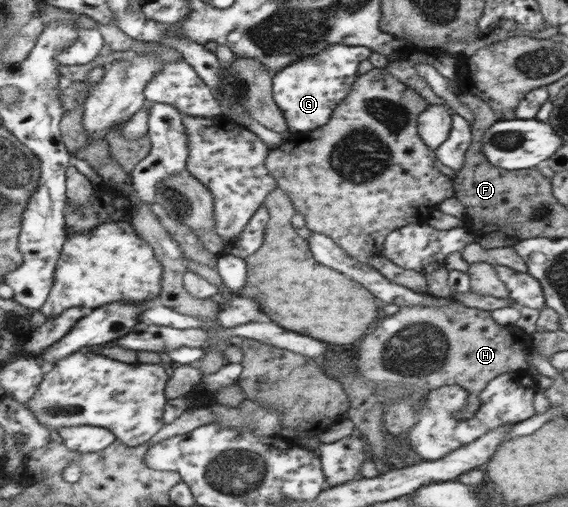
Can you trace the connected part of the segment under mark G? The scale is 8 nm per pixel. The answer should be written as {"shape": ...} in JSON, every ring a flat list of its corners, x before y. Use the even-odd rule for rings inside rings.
{"shape":[[348,44,329,45,327,49,287,64,281,71,272,75,272,93,276,105,284,114,289,133,305,134,324,127,333,116,333,111,353,90,359,73,357,67,361,61,369,59,372,51,363,46,349,47]]}

